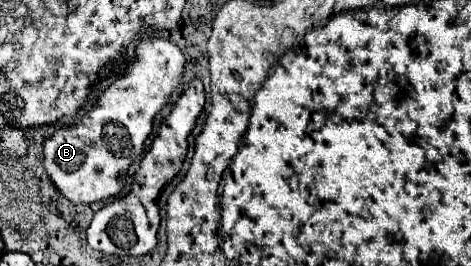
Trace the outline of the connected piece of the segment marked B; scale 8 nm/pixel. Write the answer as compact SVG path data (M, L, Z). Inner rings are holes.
M142 36L136 46L136 60L128 64L124 76L100 92L94 108L44 140L44 168L72 204L108 200L124 190L128 168L142 156L144 142L152 132L152 118L180 84L184 64L186 58L176 44L162 36Z

